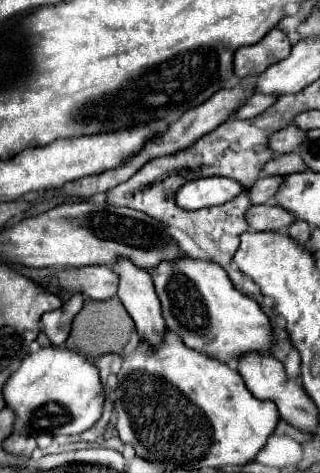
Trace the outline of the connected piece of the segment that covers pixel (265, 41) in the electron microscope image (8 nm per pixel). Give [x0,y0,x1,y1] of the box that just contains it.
[235,29,291,75]

